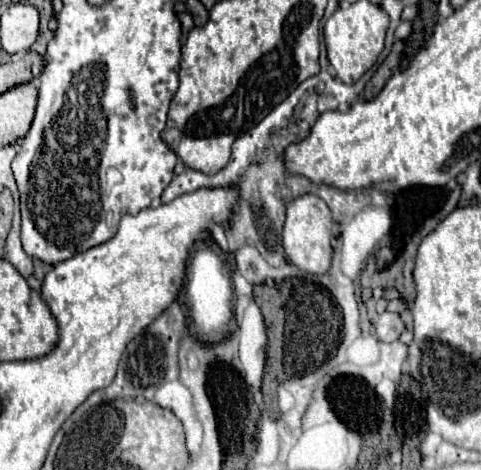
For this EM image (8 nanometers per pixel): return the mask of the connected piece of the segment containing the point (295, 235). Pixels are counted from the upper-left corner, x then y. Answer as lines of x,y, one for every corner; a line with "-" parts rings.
307,194
307,196
301,196
301,198
295,198
289,206
287,206
287,220
285,220
285,228
283,228
283,248
285,248
285,254
291,258
291,262
299,268
299,270
303,270
305,274
327,274
329,272
329,268
331,268
331,258
333,258
333,248
331,248
331,240
332,247
336,238
340,236
337,235
337,224
340,226
340,234
341,234
341,226
343,224
339,224
339,222
335,222
335,218
333,218
333,212
327,208
327,204
321,200
321,195
317,194

